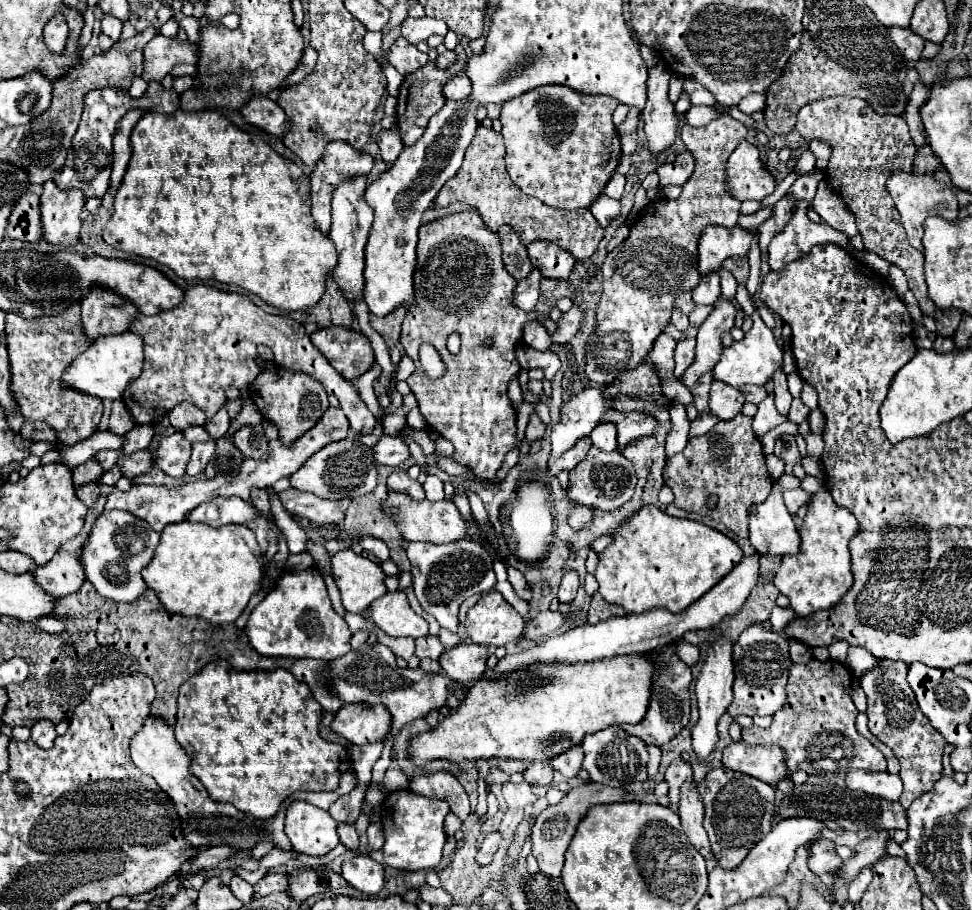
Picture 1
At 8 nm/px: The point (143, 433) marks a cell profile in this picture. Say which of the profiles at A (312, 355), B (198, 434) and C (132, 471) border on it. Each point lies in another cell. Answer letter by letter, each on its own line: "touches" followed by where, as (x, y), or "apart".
A: touches (145, 423)
B: apart
C: touches (134, 451)

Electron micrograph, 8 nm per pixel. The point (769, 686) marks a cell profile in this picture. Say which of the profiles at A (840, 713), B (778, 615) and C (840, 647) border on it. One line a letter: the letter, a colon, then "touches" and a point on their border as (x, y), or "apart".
A: touches (785, 692)
B: touches (778, 633)
C: apart

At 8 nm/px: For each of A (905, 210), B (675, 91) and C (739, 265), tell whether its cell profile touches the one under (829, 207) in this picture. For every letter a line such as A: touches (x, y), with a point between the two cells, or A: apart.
A: apart
B: apart
C: apart

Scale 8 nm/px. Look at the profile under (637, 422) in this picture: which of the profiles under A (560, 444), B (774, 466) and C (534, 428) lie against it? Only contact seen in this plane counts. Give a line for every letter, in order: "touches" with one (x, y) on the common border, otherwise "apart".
A: touches (609, 412)
B: apart
C: apart

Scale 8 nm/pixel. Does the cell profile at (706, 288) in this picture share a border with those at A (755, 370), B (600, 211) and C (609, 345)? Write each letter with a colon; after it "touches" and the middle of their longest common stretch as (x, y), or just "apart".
A: apart
B: apart
C: touches (698, 282)

